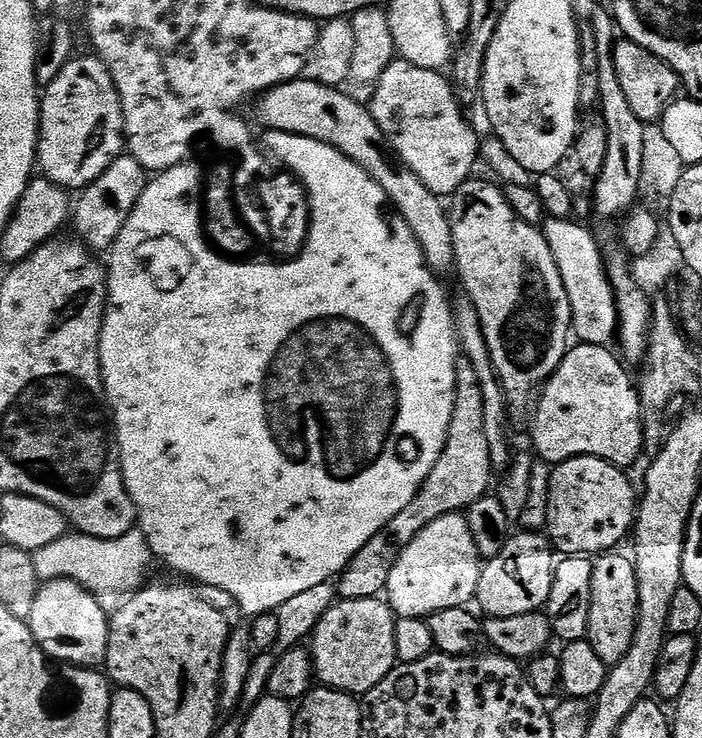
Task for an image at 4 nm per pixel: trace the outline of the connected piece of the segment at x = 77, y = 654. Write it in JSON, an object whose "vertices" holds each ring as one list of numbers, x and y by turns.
{"vertices":[[50,580,41,583,34,598,34,606,26,619,33,638,39,643,45,656,56,662,75,664,81,668,96,668,103,661,108,645,110,616,107,611,104,613,104,608,105,605,90,595,81,584,76,584,72,580]]}

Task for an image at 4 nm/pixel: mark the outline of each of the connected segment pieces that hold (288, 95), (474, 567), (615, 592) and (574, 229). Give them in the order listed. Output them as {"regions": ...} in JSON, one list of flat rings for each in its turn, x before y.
{"regions":[[[307,78,270,88,255,104,256,120,265,124,265,129,305,136,307,140,328,144,350,157,369,178,382,186,391,207,410,226,418,246,424,252,424,260,433,273,453,271,456,255,452,245,452,221,446,208,440,205,443,204,441,197,426,190,426,186,409,168,393,159,387,151,383,152,383,148,386,148,384,135,365,105,351,100,340,88,327,88]],[[463,515,443,516,430,522,403,548,388,575,386,603,397,617,427,618,435,612,473,603,480,581,482,558]],[[612,550,601,555,592,566,592,601,588,619,589,644,594,646,598,658,609,666,616,664,630,650,636,633,638,618,638,578,636,565,631,559,619,556,619,551]],[[549,217,545,221,545,224,542,224,544,238,547,240,547,245,550,246,550,252,554,256,555,265,558,266,559,277,562,278,562,284,566,289,566,296,570,300,571,333,579,343,602,345,604,347,611,345,615,339,619,323,616,314,616,298,613,294,612,285,608,281,604,256,603,254,601,256,595,238,588,229,572,222,573,220,571,219]]]}

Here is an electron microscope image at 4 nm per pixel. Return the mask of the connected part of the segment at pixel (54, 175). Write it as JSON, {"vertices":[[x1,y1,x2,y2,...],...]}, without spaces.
{"vertices":[[95,55,85,60,73,58,43,89,40,102,40,139,36,141,38,168,43,179,65,190,83,190,94,183,104,171,125,151,124,115,120,109,120,95,107,79,108,67]]}

